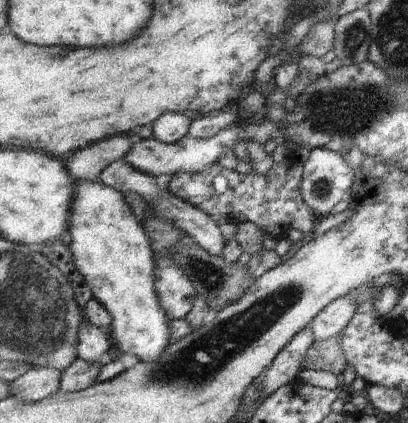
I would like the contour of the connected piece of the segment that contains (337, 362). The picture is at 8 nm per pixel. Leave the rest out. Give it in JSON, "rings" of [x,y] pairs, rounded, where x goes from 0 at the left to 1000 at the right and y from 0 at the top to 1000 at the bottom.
{"rings":[[[833,794],[794,809],[775,809],[750,851],[745,851],[745,875],[784,875],[804,882],[821,882],[838,889],[853,870],[853,846],[843,837],[843,823]]]}

